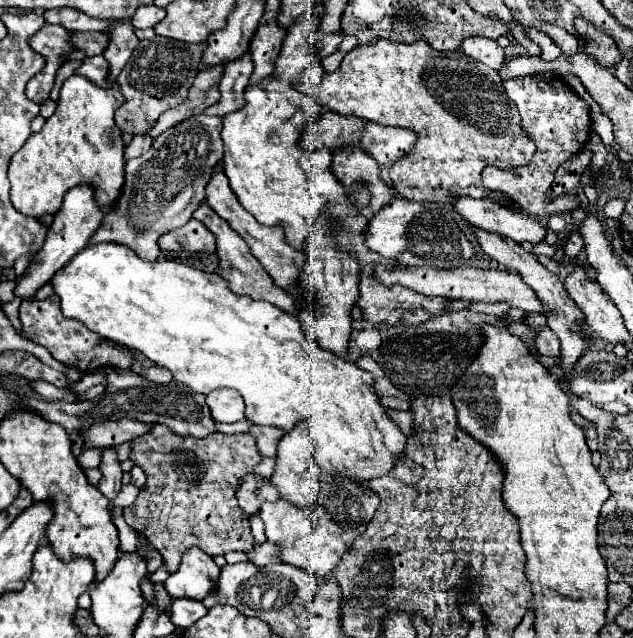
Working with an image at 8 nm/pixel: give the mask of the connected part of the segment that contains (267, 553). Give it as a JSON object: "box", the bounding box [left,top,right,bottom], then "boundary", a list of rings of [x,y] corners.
{"box":[248,541,281,568],"boundary":[[[268,541],[262,544],[254,544],[254,549],[248,552],[248,558],[252,564],[262,568],[268,564],[281,562],[278,558],[278,548]]]}

